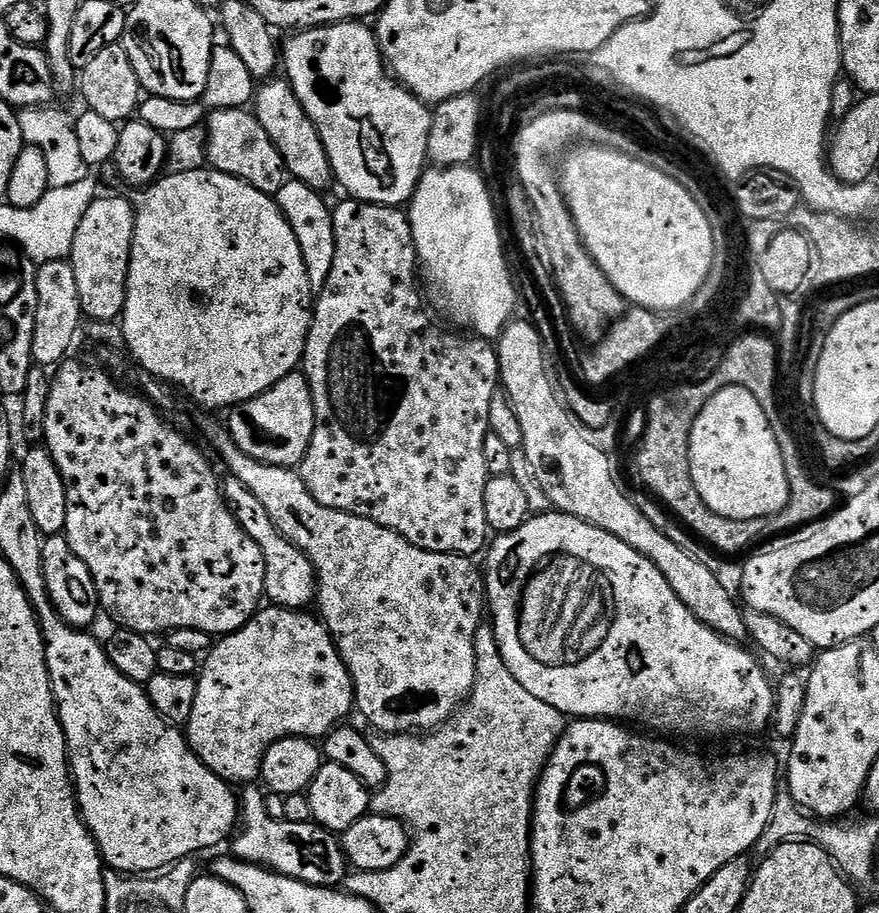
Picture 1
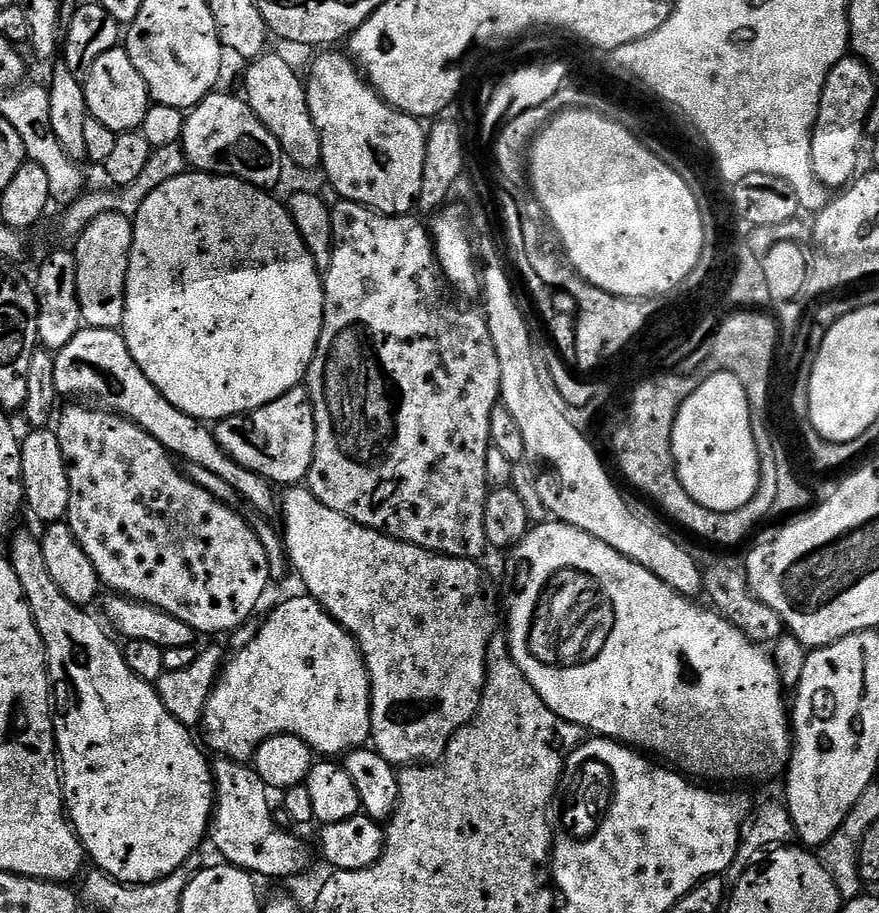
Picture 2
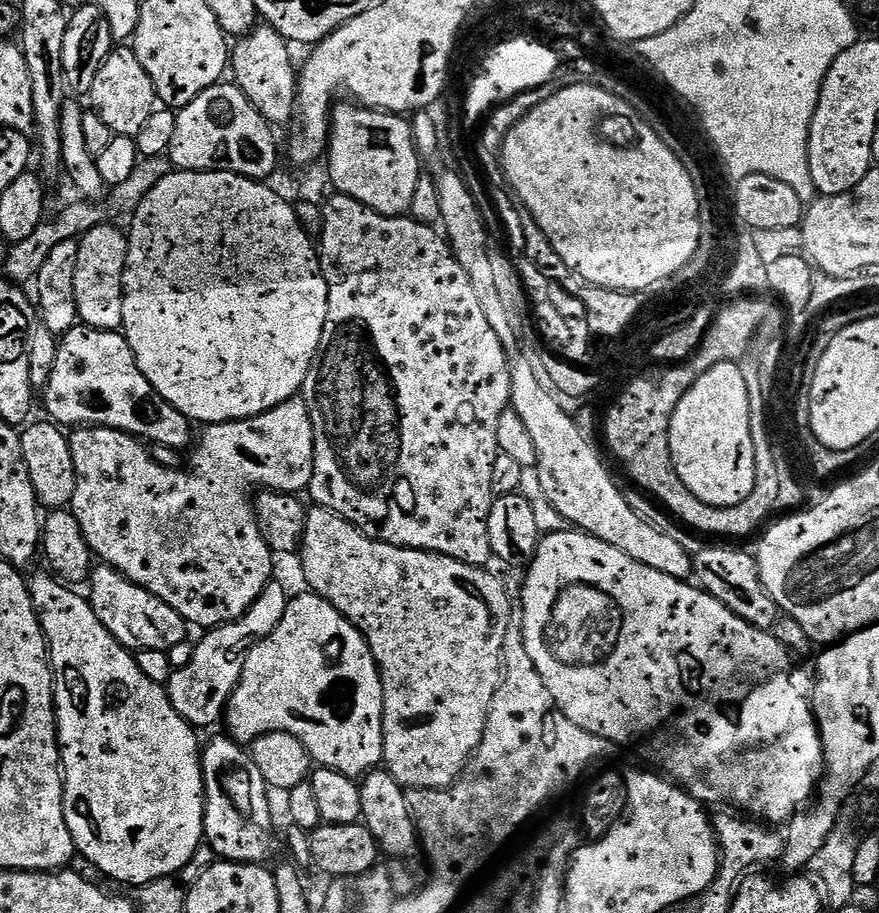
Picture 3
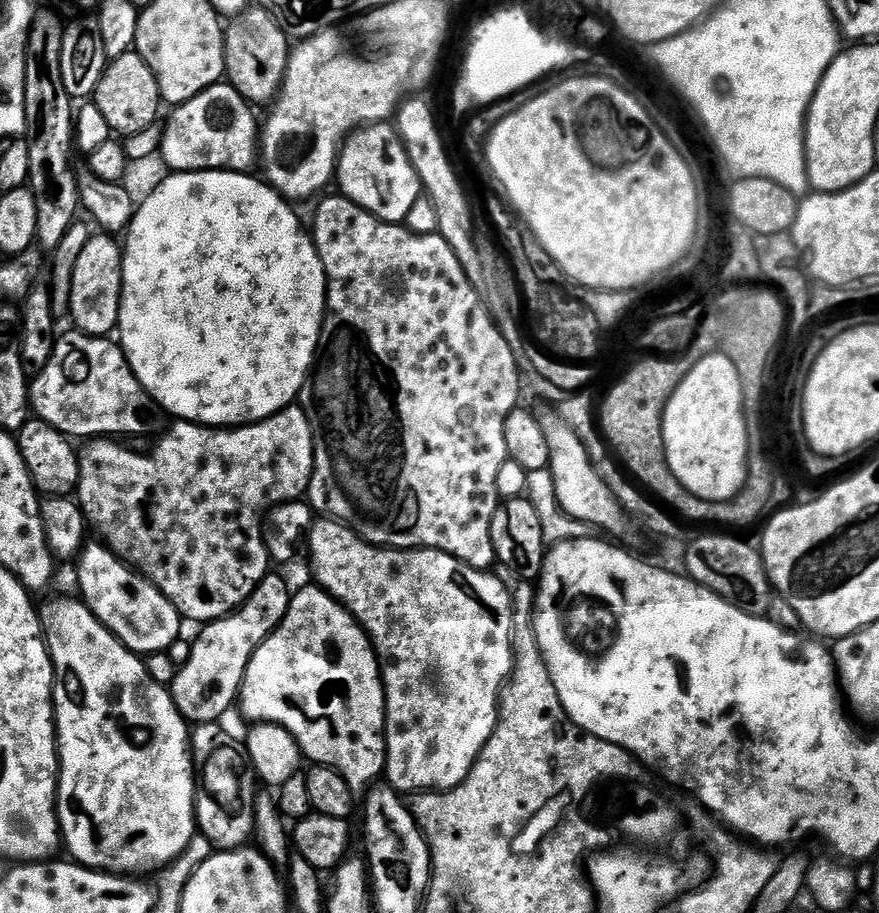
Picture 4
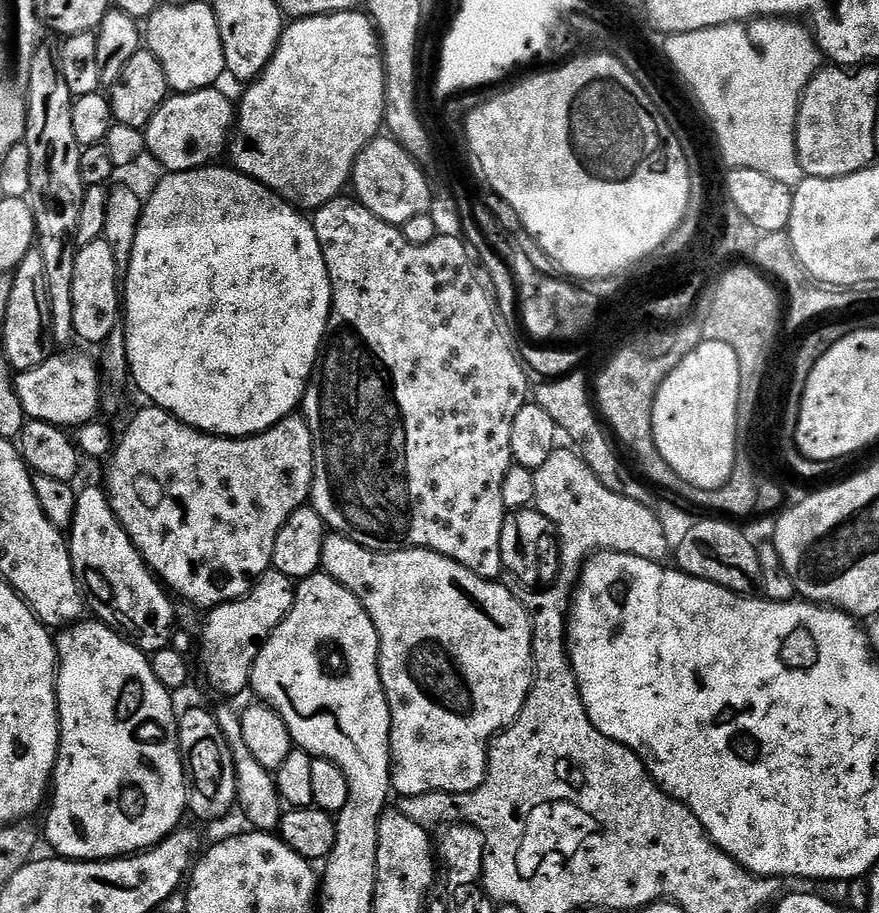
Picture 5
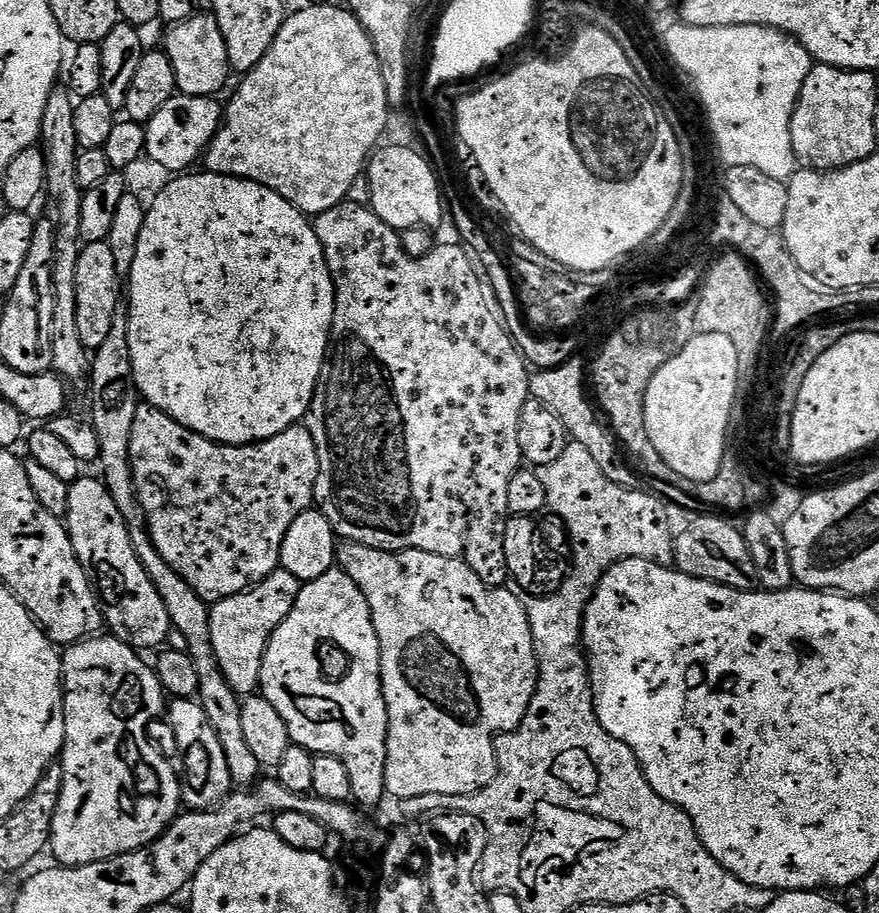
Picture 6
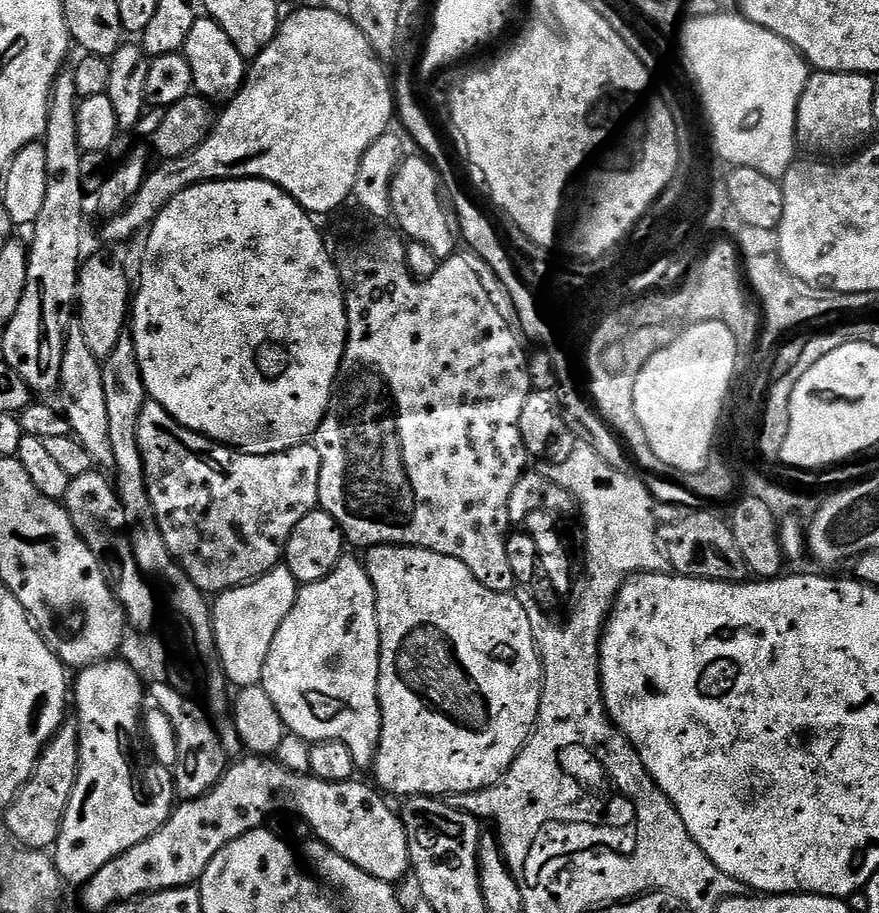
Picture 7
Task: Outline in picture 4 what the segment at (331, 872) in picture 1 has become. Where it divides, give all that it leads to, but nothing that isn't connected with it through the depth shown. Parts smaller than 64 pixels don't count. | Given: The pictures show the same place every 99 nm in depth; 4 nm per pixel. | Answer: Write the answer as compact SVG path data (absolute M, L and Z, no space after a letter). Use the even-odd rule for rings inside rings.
M219 723L201 724L191 733L190 747L196 774L196 823L198 832L220 850L231 850L247 845L254 836L253 806L258 794L257 777L247 759L245 749Z

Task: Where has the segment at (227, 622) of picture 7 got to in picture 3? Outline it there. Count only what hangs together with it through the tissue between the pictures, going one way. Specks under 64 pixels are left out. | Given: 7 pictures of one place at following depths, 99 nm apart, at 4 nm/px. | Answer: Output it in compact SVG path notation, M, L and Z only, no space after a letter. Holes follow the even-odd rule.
M269 582L258 599L237 620L232 620L229 624L222 624L205 631L203 633L204 637L195 641L196 649L190 658L190 662L186 662L186 666L175 669L171 678L168 679L166 691L174 710L178 710L181 718L191 724L193 728L203 730L203 728L210 727L219 716L221 719L221 716L225 713L228 699L232 696L232 691L240 681L240 674L244 669L244 658L248 655L249 648L256 641L263 640L265 636L271 634L278 626L278 622L282 622L282 614L286 614L288 609L290 592L287 592L282 585L276 583Z

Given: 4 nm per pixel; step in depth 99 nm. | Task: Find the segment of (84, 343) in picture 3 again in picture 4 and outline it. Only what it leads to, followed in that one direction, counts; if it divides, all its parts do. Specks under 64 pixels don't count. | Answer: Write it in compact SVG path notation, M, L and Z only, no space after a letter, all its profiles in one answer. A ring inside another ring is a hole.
M71 330L59 337L50 362L35 373L30 384L30 408L39 419L69 438L124 438L144 436L156 428L162 409L138 382L115 339L88 336Z

